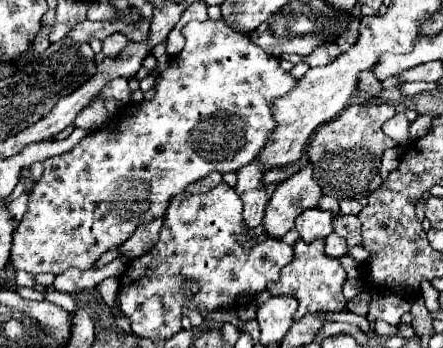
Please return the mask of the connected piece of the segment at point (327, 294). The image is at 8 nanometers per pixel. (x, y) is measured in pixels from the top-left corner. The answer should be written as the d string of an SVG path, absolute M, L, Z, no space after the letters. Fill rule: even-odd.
M299 240L293 250L295 250L295 258L293 262L289 262L289 266L285 266L281 270L281 278L275 284L269 284L267 290L273 296L293 296L299 302L295 320L301 320L305 314L311 312L319 312L319 310L327 310L327 312L341 312L345 310L345 296L343 296L343 282L347 280L347 274L341 266L341 262L337 258L329 258L325 252L325 242L323 240L315 240L311 244L305 244L303 240Z

